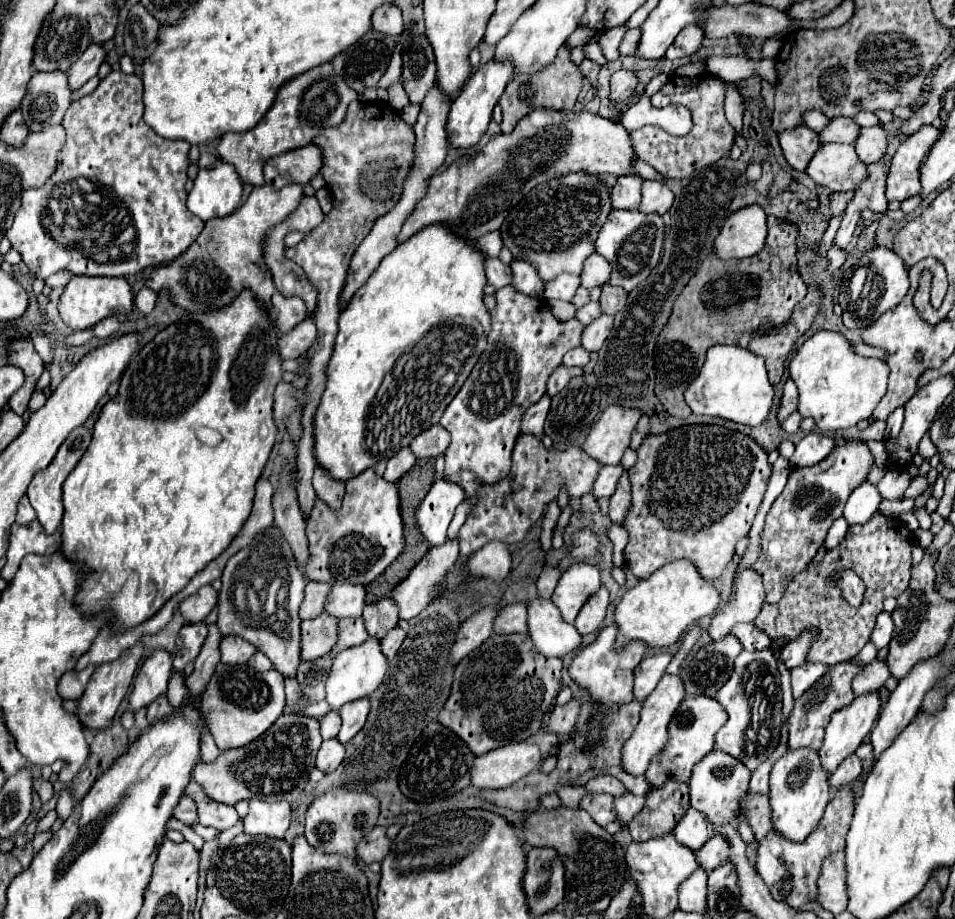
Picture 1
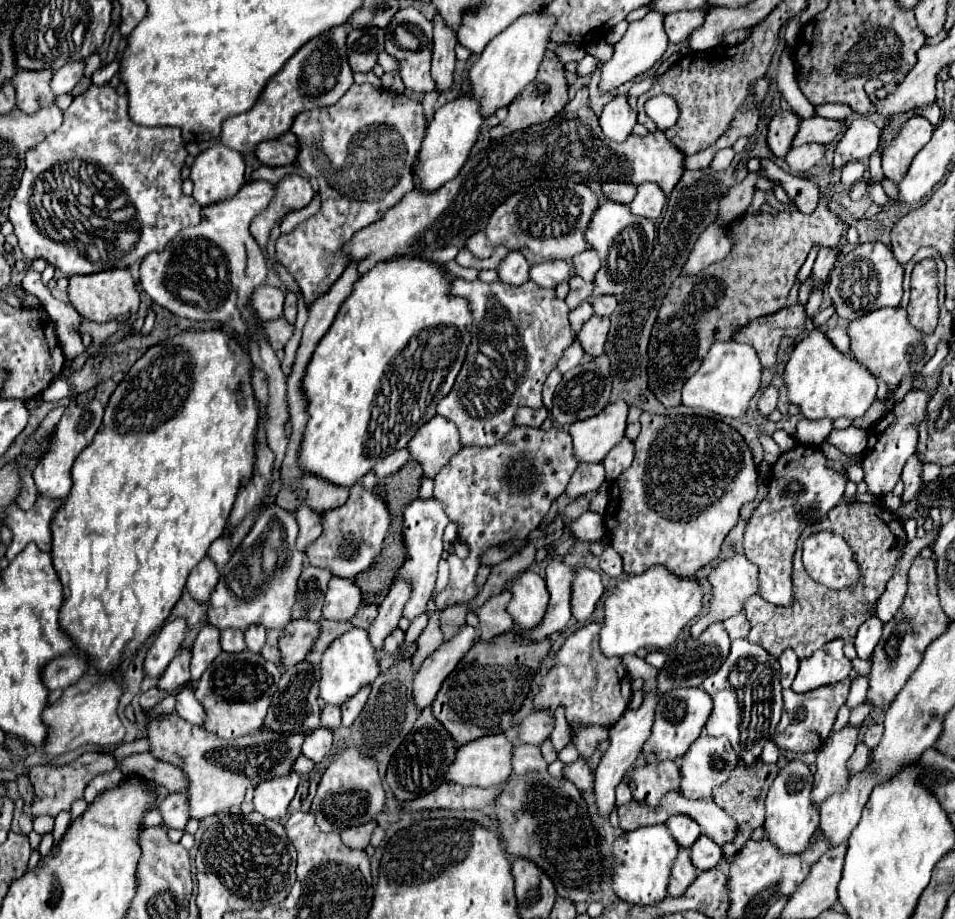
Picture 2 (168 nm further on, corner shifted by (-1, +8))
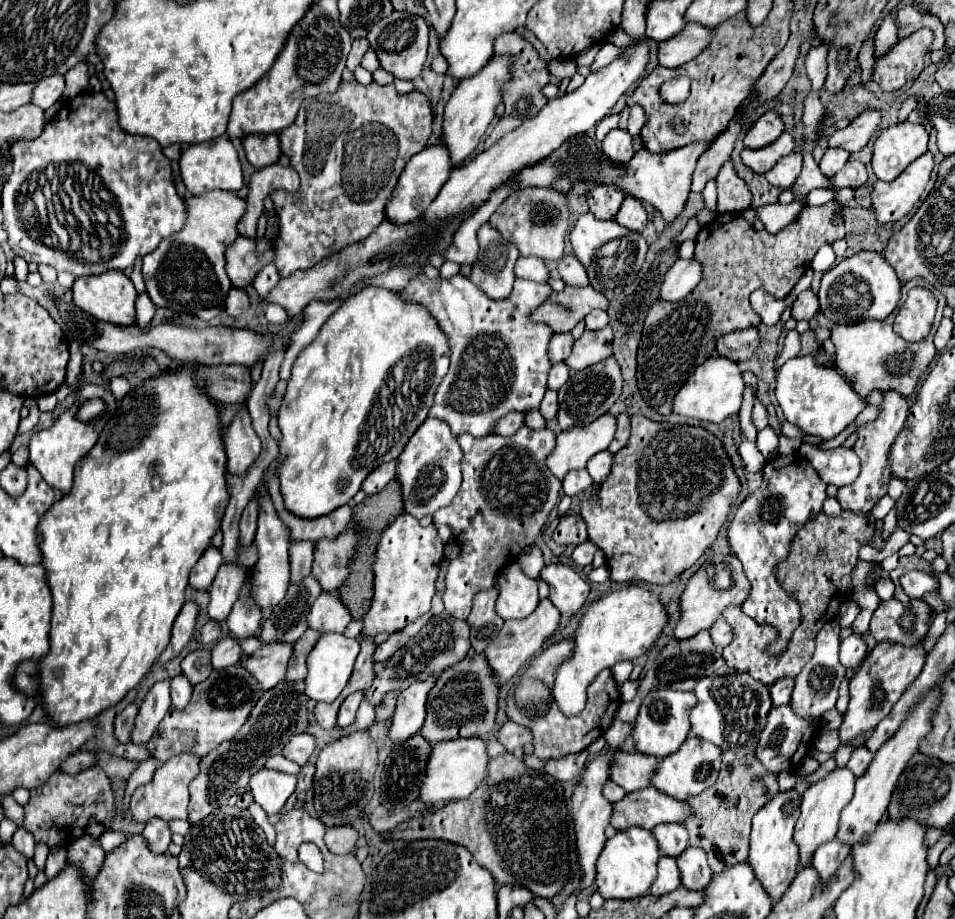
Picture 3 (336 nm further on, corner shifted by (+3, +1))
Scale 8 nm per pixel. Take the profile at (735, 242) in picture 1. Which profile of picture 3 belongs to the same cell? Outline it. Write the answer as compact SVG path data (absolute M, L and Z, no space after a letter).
M677 258L663 278L663 284L659 288L659 298L665 302L679 302L699 284L699 280L701 280L699 262Z

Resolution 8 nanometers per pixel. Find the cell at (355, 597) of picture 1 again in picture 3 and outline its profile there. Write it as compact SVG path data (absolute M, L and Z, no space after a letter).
M323 592L315 602L307 616L307 624L319 632L343 632L351 622L349 610L343 606L337 594Z

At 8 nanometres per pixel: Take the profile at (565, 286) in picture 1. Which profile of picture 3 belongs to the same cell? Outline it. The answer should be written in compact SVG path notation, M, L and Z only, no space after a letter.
M521 256L517 260L517 266L515 266L515 276L535 280L535 282L547 282L549 270L547 270L547 266L543 264L541 258L525 258L525 256Z

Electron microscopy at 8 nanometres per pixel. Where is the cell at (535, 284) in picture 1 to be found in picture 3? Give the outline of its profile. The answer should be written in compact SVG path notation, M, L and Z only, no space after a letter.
M489 222L481 226L477 238L479 238L479 254L477 262L473 262L469 280L477 284L477 288L483 290L489 298L503 300L513 290L515 282L513 266L519 258L519 252Z

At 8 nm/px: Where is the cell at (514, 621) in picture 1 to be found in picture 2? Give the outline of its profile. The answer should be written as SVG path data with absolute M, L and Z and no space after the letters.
M503 591L501 595L495 595L491 597L483 607L479 607L475 613L481 621L479 629L481 629L481 639L487 641L495 635L501 635L509 629L513 629L513 619L511 615L507 613L507 603L511 599L511 593L509 591Z

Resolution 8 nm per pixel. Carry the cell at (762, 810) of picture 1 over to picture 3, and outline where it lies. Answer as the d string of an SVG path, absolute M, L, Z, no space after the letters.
M723 750L721 774L713 788L703 790L701 794L697 794L697 798L687 800L687 806L693 810L693 814L683 822L689 832L689 846L705 850L707 862L713 872L723 872L733 864L745 862L749 850L751 818L777 792L777 776L773 778L773 774L769 774L753 754L745 754L739 758L731 750Z

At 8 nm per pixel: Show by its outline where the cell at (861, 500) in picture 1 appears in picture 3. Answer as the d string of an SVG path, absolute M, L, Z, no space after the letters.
M803 444L798 453L809 460L809 463L827 484L847 486L859 474L859 458L853 452L853 448L839 446L839 448L823 452L814 445Z

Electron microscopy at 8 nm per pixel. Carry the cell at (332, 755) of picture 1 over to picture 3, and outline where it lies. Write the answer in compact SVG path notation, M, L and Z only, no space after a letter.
M297 734L297 738L291 738L285 744L283 756L299 766L303 766L307 762L307 758L311 756L311 752L315 750L315 740L309 734Z

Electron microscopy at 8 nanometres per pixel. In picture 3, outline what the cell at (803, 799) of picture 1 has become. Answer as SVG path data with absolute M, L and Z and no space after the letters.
M793 790L779 792L771 802L767 802L753 816L751 848L749 848L747 862L753 868L763 890L767 890L767 894L773 902L783 898L783 894L787 892L787 888L799 868L799 850L797 850L797 846L793 846L793 828L799 818L799 804L801 804L801 798Z

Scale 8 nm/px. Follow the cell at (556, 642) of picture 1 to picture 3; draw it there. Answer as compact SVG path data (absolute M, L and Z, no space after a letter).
M517 562L507 566L499 576L497 590L497 614L503 620L527 618L539 604L537 580L529 578Z

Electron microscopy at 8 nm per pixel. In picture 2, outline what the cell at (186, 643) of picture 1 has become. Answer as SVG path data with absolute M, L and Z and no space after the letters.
M181 647L179 653L171 659L169 667L165 669L165 673L159 677L159 689L165 689L165 691L171 691L183 683L187 683L191 677L189 677L189 659L191 659L191 649L185 649Z

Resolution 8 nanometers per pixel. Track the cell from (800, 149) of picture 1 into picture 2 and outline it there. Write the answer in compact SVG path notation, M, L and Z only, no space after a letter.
M779 111L771 123L769 123L769 135L767 135L767 143L769 149L785 159L785 155L791 149L791 143L795 139L795 133L799 131L799 117L793 111Z

